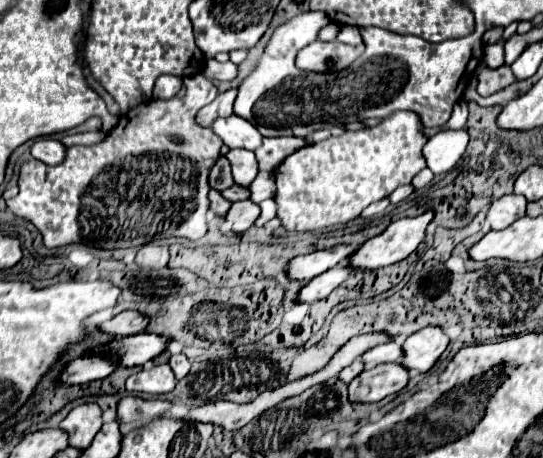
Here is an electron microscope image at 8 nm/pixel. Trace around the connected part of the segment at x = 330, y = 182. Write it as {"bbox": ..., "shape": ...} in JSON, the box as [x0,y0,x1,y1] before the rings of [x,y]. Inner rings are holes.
{"bbox":[275,112,427,232],"shape":[[[403,112],[391,114],[383,118],[377,126],[361,128],[355,132],[343,132],[341,136],[331,136],[323,142],[303,146],[301,150],[293,152],[283,160],[283,164],[275,172],[277,180],[277,218],[287,230],[305,232],[305,230],[321,230],[335,224],[345,224],[353,218],[357,218],[369,204],[389,196],[395,188],[403,184],[411,184],[413,176],[419,174],[423,168],[427,168],[427,162],[423,158],[423,146],[427,144],[423,120],[415,112]]]}

